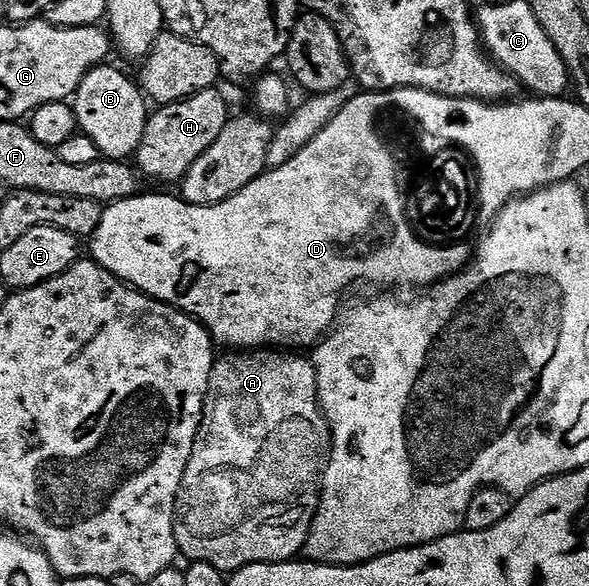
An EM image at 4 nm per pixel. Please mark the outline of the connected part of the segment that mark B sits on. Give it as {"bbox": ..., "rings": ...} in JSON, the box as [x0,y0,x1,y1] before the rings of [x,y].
{"bbox":[71,64,151,161],"rings":[[[109,64],[96,65],[85,76],[73,94],[71,104],[77,116],[78,130],[93,140],[98,154],[111,161],[125,161],[136,154],[151,109],[148,109],[150,106],[140,84]]]}

